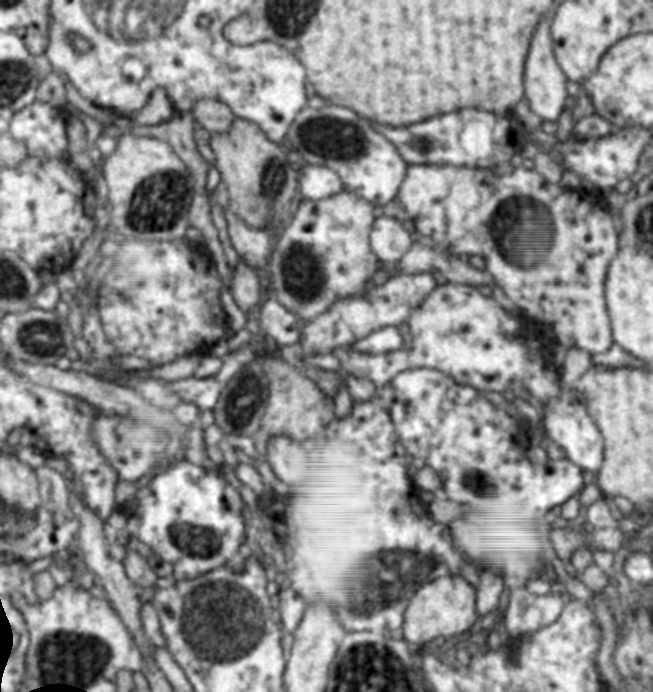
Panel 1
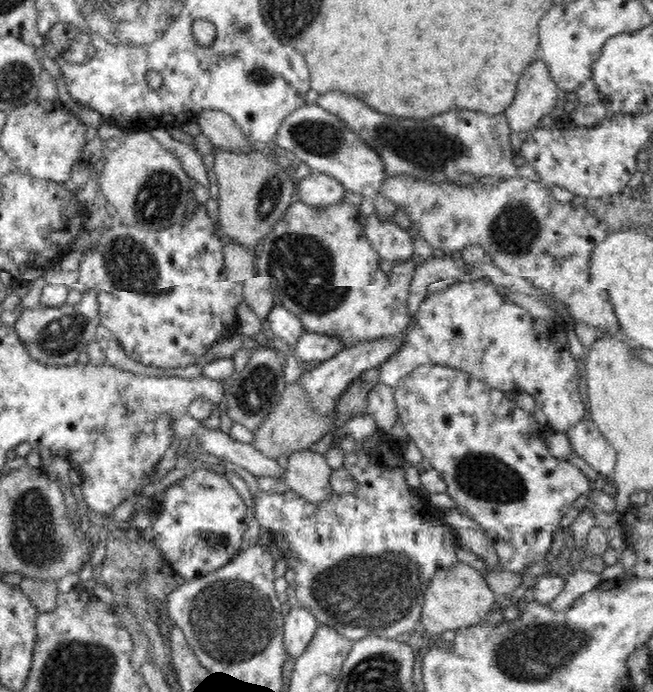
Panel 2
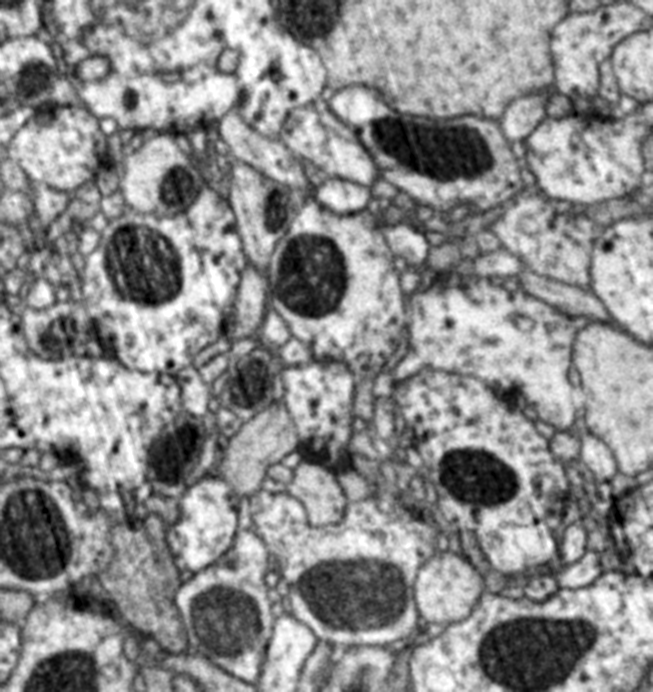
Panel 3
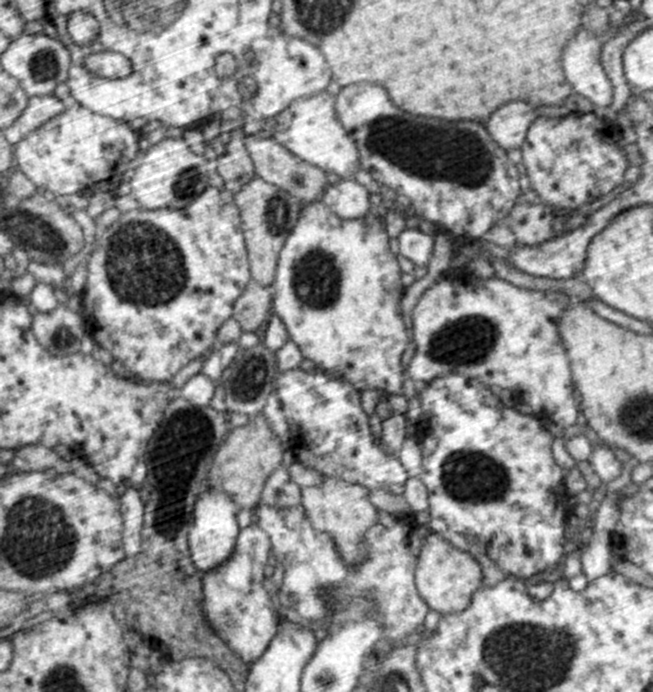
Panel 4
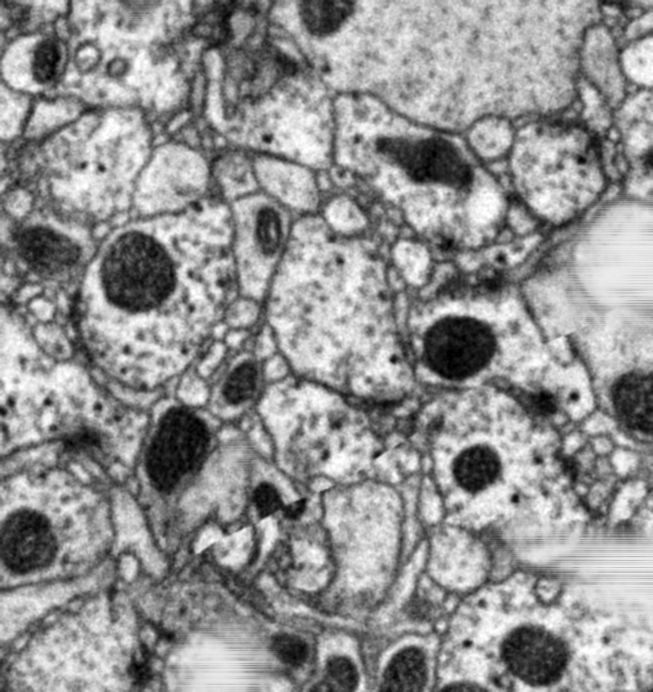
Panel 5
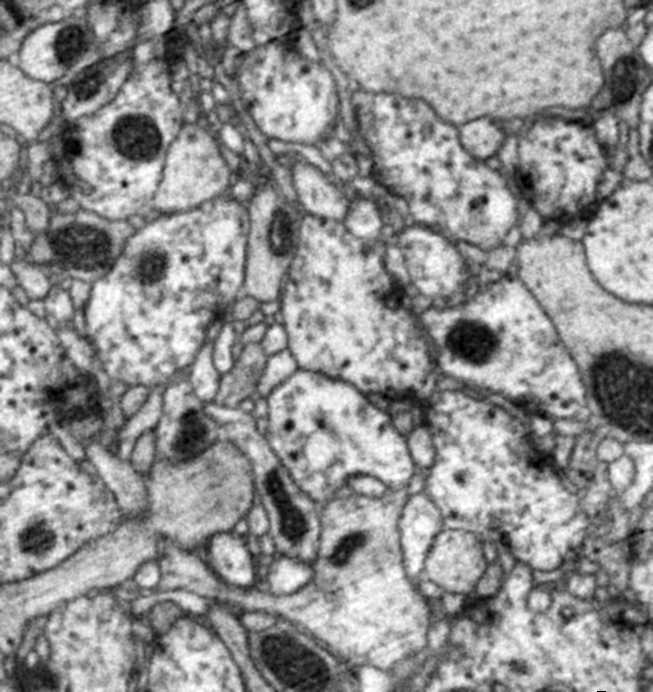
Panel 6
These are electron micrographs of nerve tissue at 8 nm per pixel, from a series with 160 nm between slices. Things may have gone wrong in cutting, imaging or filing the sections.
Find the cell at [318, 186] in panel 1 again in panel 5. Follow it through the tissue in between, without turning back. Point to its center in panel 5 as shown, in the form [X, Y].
[342, 213]

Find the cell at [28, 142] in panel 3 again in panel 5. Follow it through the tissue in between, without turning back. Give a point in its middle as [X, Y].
[94, 164]

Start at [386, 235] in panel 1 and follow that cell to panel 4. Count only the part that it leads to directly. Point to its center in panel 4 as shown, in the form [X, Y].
[414, 245]

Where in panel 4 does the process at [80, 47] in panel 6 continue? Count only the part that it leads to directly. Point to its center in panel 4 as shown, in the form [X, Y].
[40, 63]

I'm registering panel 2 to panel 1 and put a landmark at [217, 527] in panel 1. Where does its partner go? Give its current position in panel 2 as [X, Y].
[226, 527]

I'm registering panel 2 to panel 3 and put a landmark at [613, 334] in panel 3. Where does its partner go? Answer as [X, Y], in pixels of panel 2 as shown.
[622, 334]

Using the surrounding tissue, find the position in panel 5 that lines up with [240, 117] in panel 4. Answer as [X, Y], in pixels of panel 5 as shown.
[230, 124]

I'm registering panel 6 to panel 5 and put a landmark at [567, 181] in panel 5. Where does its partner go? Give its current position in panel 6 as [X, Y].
[577, 174]

